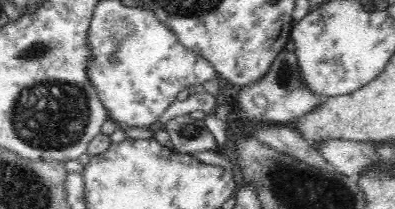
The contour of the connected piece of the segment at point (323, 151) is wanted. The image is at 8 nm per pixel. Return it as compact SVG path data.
M323 139L311 143L337 172L348 177L356 177L357 173L365 171L371 163L377 163L373 142L351 141L350 139Z

